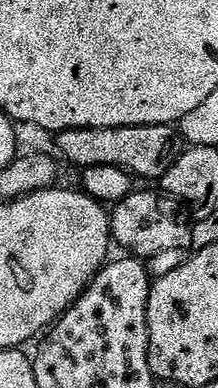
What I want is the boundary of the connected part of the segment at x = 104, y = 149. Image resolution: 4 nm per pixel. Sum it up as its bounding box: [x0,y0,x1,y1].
[57,125,183,182]

